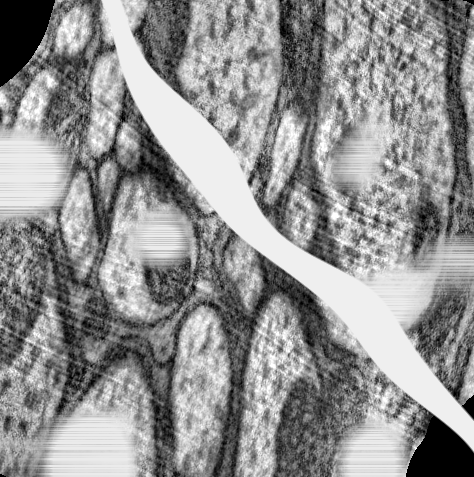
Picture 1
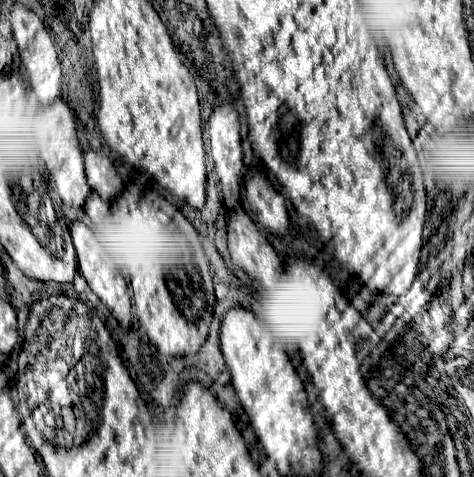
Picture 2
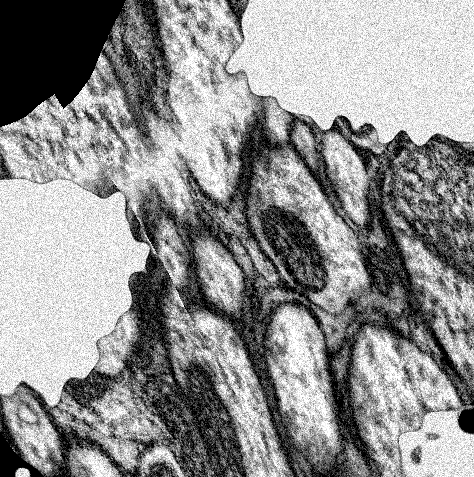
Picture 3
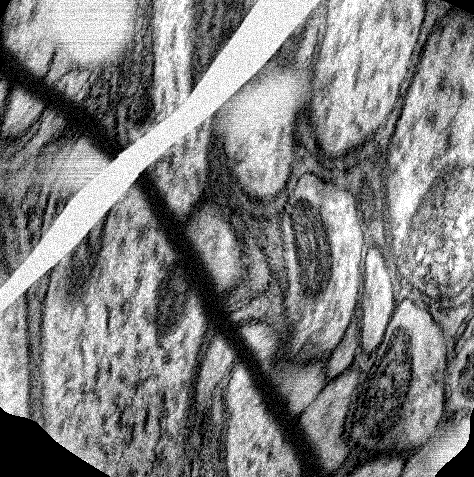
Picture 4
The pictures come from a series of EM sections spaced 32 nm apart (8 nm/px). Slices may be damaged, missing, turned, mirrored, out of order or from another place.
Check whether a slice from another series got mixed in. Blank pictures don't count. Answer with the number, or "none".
none

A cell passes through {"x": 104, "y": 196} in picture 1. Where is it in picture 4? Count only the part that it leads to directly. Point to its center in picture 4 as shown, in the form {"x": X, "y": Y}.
{"x": 341, "y": 359}

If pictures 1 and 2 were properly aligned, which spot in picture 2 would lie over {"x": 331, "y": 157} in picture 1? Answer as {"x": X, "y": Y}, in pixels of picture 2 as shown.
{"x": 271, "y": 144}

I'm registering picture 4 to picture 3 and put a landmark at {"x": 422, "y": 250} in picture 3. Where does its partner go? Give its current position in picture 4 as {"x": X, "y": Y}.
{"x": 411, "y": 204}

